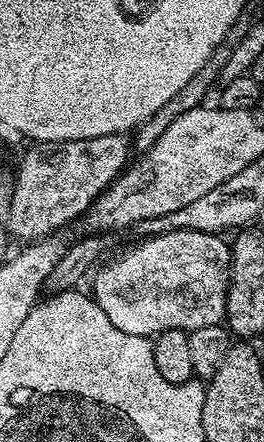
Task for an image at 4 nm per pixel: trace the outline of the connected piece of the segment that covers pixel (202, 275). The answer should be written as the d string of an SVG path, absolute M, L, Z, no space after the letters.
M174 230L166 232L147 240L137 241L137 246L132 246L117 262L112 262L109 266L104 266L96 274L96 279L92 282L91 297L96 299L98 308L102 308L102 312L106 312L106 316L110 316L110 324L114 324L114 328L122 328L122 332L130 332L130 336L142 336L151 339L153 336L166 332L167 330L186 330L193 331L198 328L206 328L207 326L218 326L225 321L226 315L226 296L228 295L228 275L232 265L232 252L227 241L219 234L207 234L202 231L194 230Z

